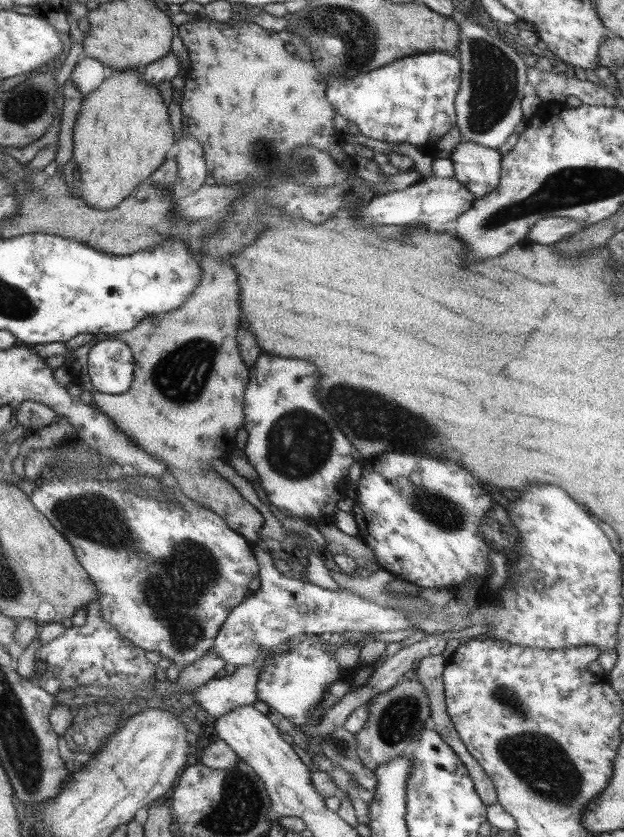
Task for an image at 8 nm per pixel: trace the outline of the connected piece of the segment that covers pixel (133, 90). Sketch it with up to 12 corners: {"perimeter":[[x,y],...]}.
{"perimeter":[[141,70],[82,98],[72,161],[89,208],[113,210],[172,153]]}

